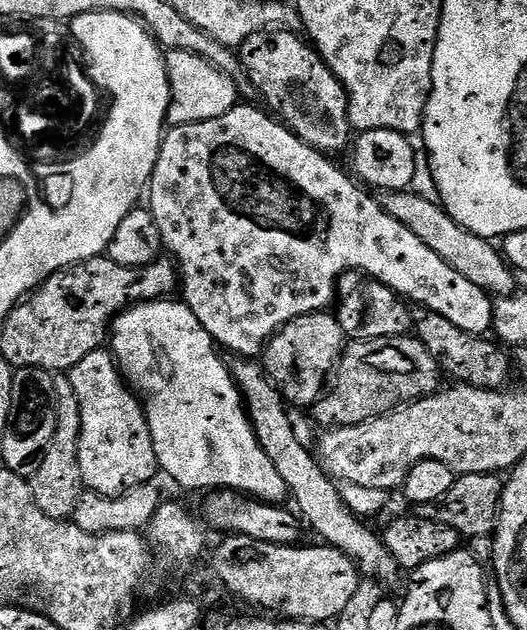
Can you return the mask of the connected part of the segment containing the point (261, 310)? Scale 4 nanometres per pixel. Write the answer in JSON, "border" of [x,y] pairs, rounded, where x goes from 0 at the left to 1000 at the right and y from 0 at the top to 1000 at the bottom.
{"border":[[[482,165],[442,168],[435,178],[410,190],[374,194],[362,200],[323,200],[307,221],[296,267],[288,273],[281,297],[281,332],[296,349],[296,362],[304,362],[309,392],[334,417],[342,437],[343,471],[353,487],[372,502],[372,508],[387,514],[395,533],[402,533],[423,557],[438,556],[435,559],[438,563],[455,568],[488,570],[503,557],[507,543],[533,517],[545,517],[554,506],[579,498],[624,494],[638,479],[641,448],[666,430],[685,432],[708,441],[712,448],[727,448],[738,460],[746,460],[765,475],[780,481],[793,479],[786,483],[843,502],[843,508],[865,514],[865,521],[880,521],[880,527],[917,533],[932,529],[937,514],[937,479],[932,468],[920,460],[903,457],[896,444],[873,438],[873,432],[865,432],[858,419],[843,419],[843,413],[835,413],[835,406],[827,406],[827,400],[820,400],[820,394],[812,394],[812,387],[805,387],[797,375],[774,368],[774,362],[767,362],[759,349],[744,349],[744,343],[727,337],[725,322],[715,313],[700,314],[693,308],[696,303],[662,275],[657,278],[645,265],[632,263],[626,259],[632,256],[611,240],[596,238],[583,225],[571,225],[541,197],[507,179],[503,173],[488,175],[474,167]]]}

